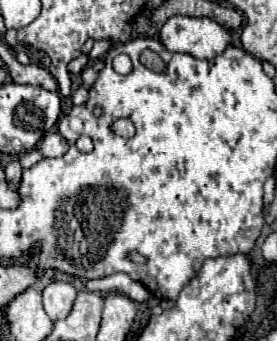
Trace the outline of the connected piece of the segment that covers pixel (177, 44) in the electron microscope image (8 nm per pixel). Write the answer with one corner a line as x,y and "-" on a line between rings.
173,16
159,32
159,42
169,52
211,60
229,46
229,32
211,18

